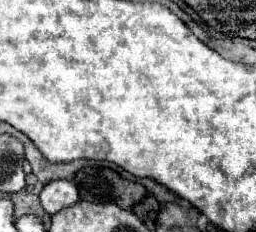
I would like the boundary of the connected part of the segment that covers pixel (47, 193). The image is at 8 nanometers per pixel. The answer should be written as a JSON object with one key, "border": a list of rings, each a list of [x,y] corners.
{"border":[[[54,180],[40,192],[40,202],[48,214],[56,214],[62,208],[72,206],[78,200],[78,188],[70,180]]]}

